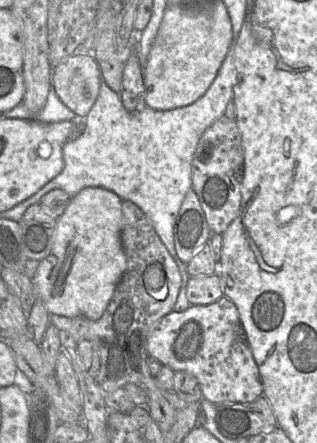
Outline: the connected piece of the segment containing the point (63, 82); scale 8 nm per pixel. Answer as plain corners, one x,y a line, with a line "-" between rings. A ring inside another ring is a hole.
78,51
52,72
52,85
77,116
87,117
95,104
102,82
99,65
90,52

